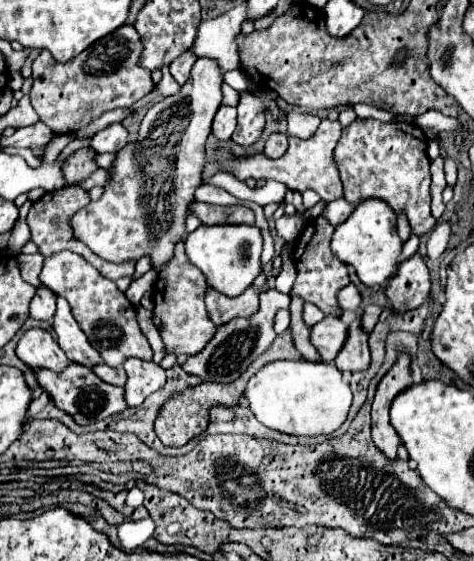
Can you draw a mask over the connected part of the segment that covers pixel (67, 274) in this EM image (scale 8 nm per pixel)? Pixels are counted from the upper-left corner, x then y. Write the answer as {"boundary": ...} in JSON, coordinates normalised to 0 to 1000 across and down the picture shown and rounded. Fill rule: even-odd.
{"boundary":[[[122,449],[93,463],[84,499],[118,528],[131,528],[152,545],[152,560],[190,613],[211,627],[219,649],[245,656],[266,645],[266,638],[321,642],[321,620],[287,574],[287,549],[270,538],[262,520],[245,506],[219,496],[198,474],[190,474],[173,456],[156,449]]]}

